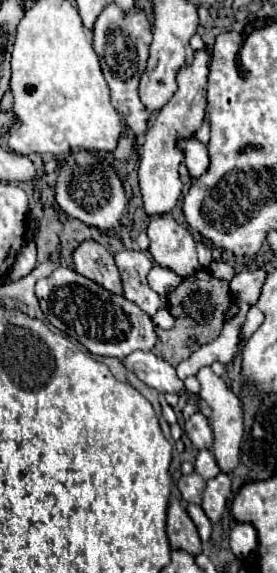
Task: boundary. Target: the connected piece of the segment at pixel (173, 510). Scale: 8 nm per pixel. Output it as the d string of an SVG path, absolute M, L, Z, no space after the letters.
M172 499L168 507L168 541L172 549L182 549L194 557L202 553L198 531L178 499Z

